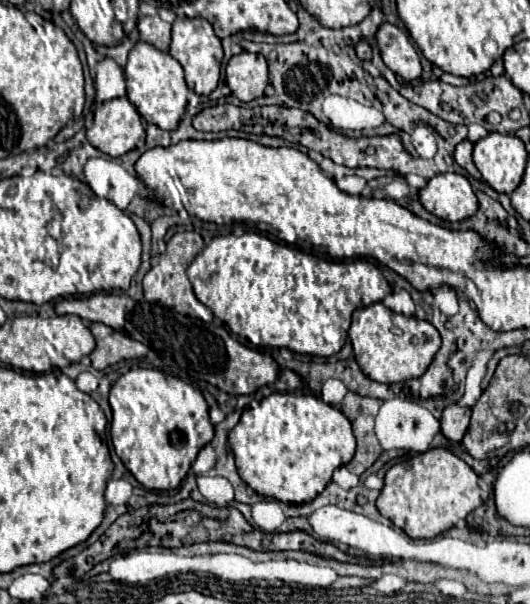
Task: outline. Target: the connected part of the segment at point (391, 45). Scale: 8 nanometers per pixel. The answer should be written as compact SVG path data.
M384 22L376 32L376 44L384 64L400 74L404 80L416 80L422 74L422 66L408 36L394 24Z

